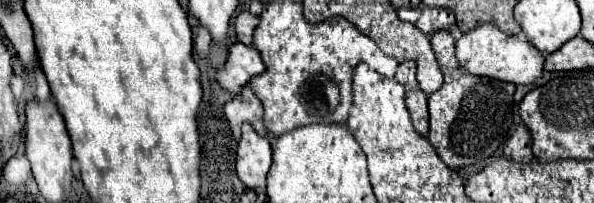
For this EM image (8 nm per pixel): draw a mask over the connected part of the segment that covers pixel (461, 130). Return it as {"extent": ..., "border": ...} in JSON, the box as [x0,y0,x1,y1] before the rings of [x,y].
{"extent":[427,31,515,169],"border":[[[435,31],[431,35],[431,45],[445,83],[439,91],[429,95],[431,129],[427,141],[437,149],[445,165],[449,165],[451,169],[479,165],[485,159],[493,157],[509,135],[509,129],[513,125],[515,85],[475,77],[461,69],[455,57],[455,39],[447,31]]]}

